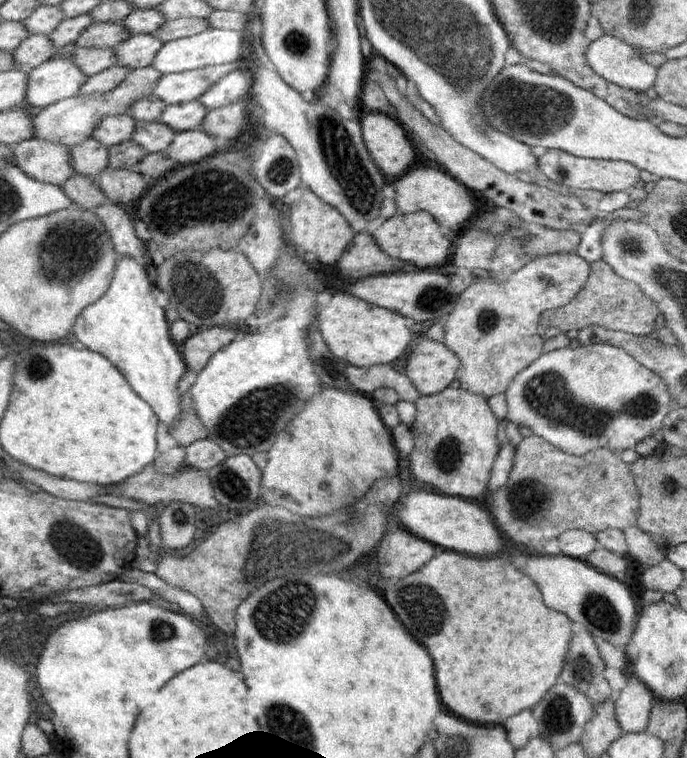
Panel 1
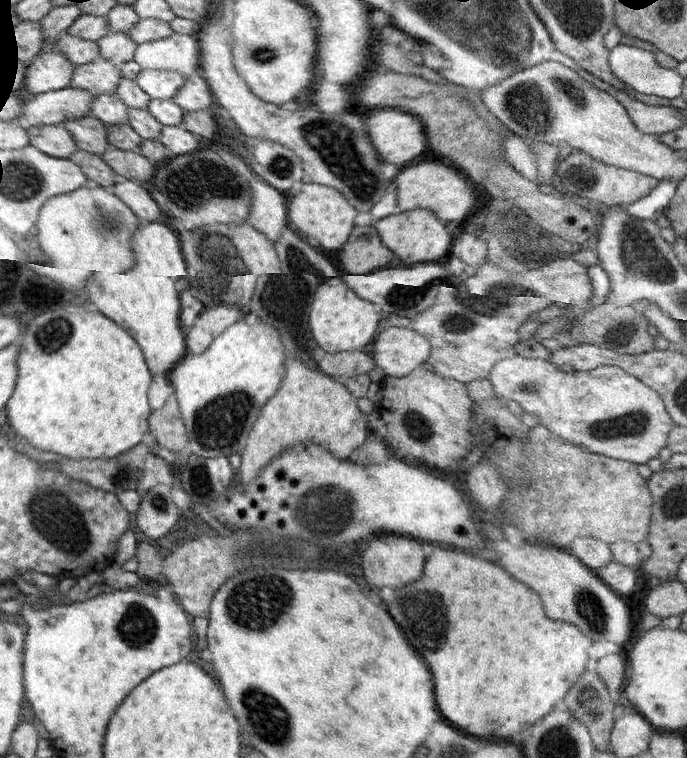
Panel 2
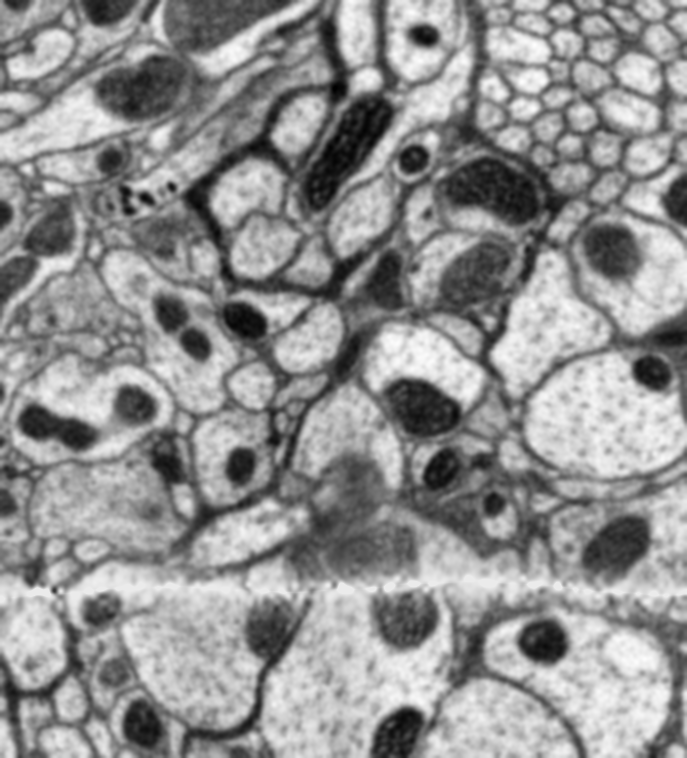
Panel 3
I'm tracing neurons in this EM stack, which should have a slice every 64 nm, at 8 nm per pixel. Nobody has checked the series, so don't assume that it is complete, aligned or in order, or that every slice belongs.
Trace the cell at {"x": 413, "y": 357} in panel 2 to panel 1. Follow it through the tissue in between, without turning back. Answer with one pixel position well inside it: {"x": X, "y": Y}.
{"x": 431, "y": 368}

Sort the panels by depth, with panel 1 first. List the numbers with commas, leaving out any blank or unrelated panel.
1, 3, 2

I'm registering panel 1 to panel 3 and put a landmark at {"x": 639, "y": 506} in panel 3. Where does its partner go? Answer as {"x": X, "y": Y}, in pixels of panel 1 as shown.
{"x": 53, "y": 503}

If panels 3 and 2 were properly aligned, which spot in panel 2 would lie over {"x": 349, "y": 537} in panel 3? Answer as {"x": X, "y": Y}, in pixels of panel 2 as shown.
{"x": 299, "y": 535}

